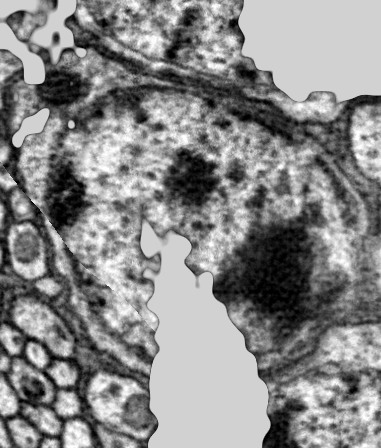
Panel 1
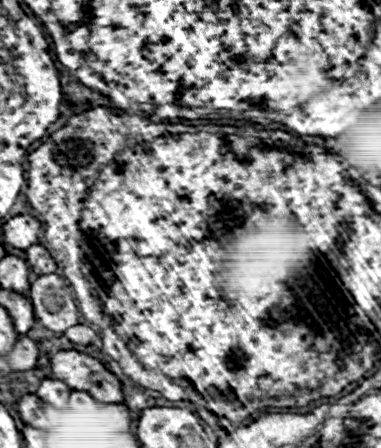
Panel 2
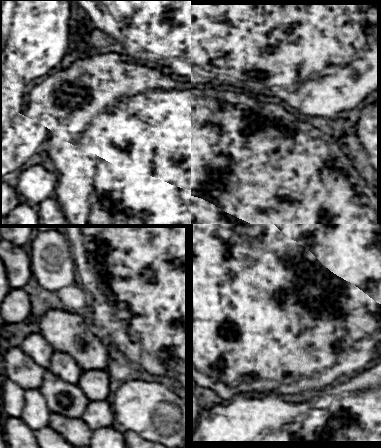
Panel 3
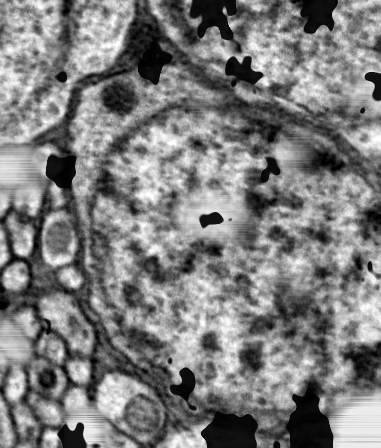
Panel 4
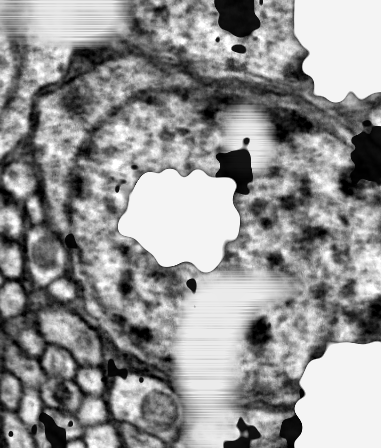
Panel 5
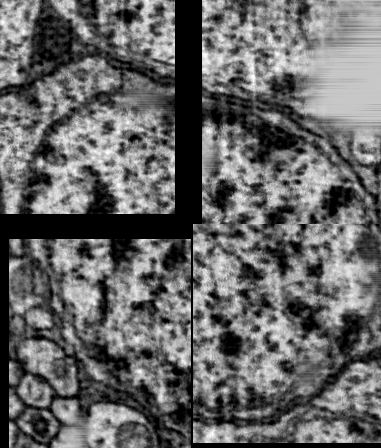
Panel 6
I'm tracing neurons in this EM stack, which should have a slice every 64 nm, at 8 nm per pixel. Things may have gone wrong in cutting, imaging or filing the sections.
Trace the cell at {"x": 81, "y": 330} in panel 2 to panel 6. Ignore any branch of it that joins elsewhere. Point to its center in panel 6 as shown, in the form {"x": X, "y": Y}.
{"x": 38, "y": 318}

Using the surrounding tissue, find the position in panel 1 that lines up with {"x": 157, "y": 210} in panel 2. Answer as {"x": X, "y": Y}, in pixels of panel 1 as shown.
{"x": 129, "y": 159}

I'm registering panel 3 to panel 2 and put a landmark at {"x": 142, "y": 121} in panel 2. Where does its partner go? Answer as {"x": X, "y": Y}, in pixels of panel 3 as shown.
{"x": 148, "y": 75}

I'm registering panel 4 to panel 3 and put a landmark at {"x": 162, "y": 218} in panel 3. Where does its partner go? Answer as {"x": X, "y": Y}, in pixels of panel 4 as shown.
{"x": 167, "y": 216}

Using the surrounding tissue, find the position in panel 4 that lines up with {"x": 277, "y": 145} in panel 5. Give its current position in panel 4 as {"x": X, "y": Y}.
{"x": 306, "y": 176}

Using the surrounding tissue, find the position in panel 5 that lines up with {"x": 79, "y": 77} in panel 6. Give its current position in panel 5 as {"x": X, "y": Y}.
{"x": 119, "y": 74}

